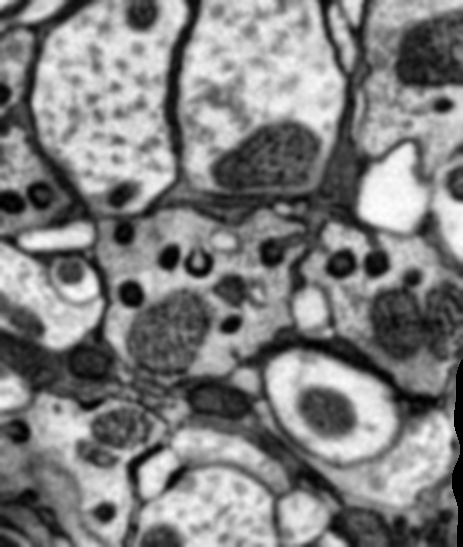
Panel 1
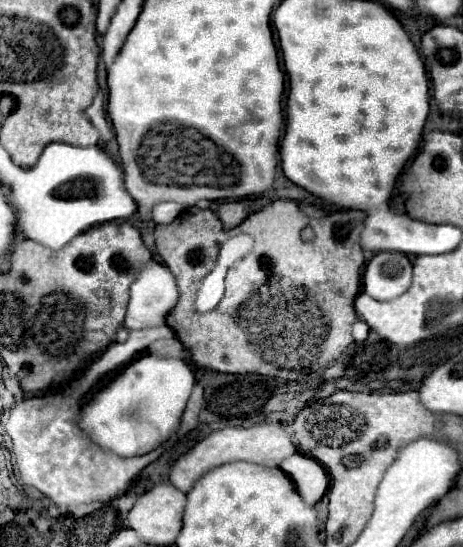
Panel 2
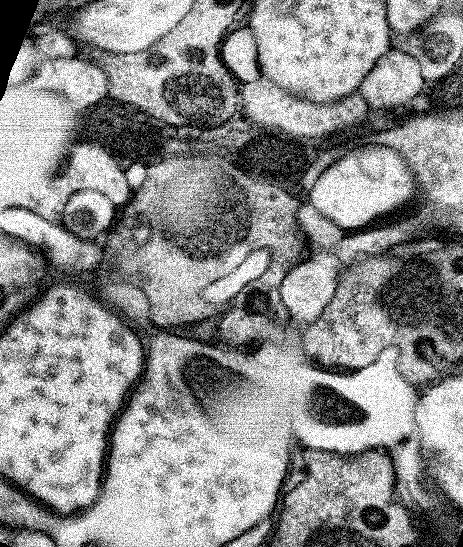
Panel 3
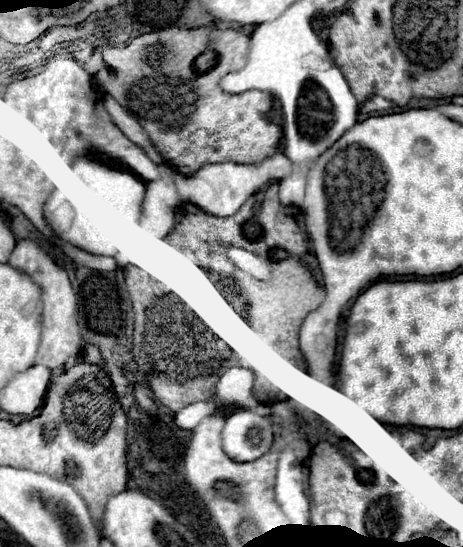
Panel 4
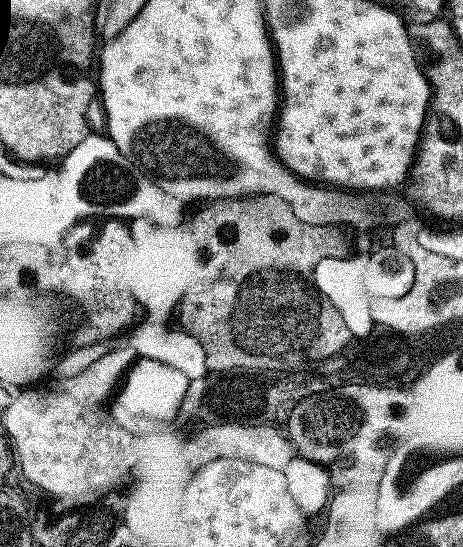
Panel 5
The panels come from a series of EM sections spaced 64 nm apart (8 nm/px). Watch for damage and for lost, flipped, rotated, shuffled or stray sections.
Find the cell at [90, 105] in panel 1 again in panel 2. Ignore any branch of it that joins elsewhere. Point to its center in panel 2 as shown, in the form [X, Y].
[358, 92]

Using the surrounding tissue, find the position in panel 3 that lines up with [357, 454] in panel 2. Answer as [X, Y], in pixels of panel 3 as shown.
[184, 59]

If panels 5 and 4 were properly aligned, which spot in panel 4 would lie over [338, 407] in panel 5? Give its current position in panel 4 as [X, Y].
[103, 412]

